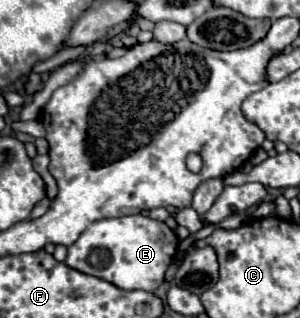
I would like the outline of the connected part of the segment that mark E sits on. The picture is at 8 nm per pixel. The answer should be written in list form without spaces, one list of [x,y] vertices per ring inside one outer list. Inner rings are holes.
[[[123,216],[111,220],[99,220],[87,228],[75,244],[69,246],[65,264],[97,278],[103,278],[123,290],[147,290],[155,292],[163,280],[169,264],[173,262],[179,238],[175,232],[159,220],[149,216]]]

